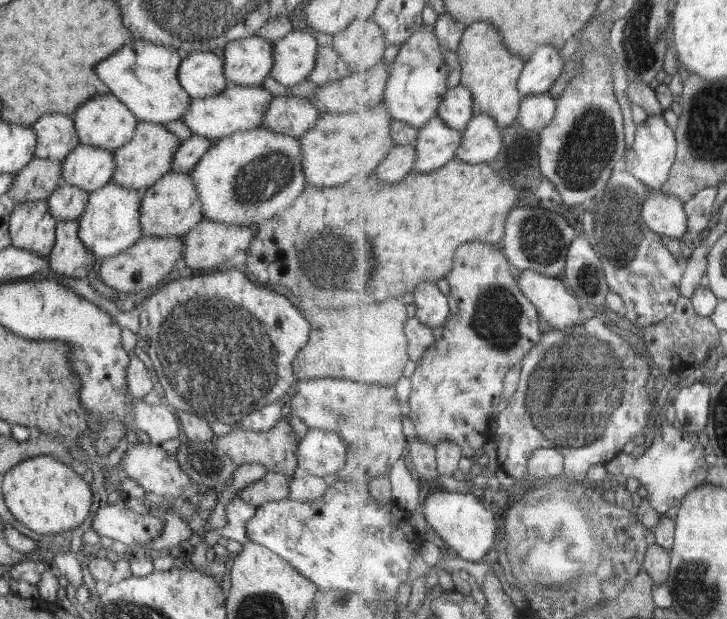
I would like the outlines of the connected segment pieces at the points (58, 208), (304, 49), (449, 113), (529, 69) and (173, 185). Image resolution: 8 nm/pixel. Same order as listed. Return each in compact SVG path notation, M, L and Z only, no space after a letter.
M61 182L46 201L53 218L60 223L78 220L86 208L88 197L86 190Z
M300 29L273 43L274 66L270 77L290 88L307 80L316 64L318 43L314 34Z
M466 86L452 87L445 96L439 114L454 128L465 131L478 115L478 102L474 91Z
M544 45L531 57L521 77L524 94L544 94L556 85L568 65L562 58L561 49L555 45Z
M171 170L143 191L140 212L139 226L142 229L142 236L158 238L181 237L194 229L194 226L204 218L202 202L191 174Z

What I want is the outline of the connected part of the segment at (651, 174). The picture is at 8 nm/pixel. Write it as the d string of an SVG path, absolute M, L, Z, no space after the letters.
M664 114L649 115L646 122L638 126L636 140L626 156L626 165L630 172L641 178L646 184L661 190L673 177L674 165L679 157L680 139Z

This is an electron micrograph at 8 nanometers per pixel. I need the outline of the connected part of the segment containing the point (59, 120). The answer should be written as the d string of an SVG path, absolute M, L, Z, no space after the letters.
M46 113L34 122L32 128L36 133L36 158L63 160L80 142L71 115Z

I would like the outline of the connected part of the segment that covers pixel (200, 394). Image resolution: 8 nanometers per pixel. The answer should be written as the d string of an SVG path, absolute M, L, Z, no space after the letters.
M230 267L218 272L213 270L211 274L209 274L209 271L200 272L200 274L193 273L189 275L188 278L182 277L181 274L181 276L179 275L174 281L165 281L159 286L158 292L148 298L144 300L139 299L136 310L134 307L134 312L138 314L138 322L136 322L136 314L134 314L134 318L132 318L132 314L130 314L128 310L128 314L122 314L122 316L120 316L118 324L120 324L122 318L124 318L125 328L129 328L137 335L139 346L149 355L150 362L153 362L153 366L148 366L148 370L157 371L162 390L164 390L163 401L168 404L175 413L189 412L191 415L197 415L197 418L206 419L209 423L217 421L219 423L238 425L240 420L246 418L246 416L250 416L251 412L274 402L281 402L284 398L287 398L296 382L296 376L293 373L292 366L293 360L296 358L298 351L306 346L312 330L310 324L308 324L308 320L300 314L300 310L298 310L296 306L292 306L292 302L288 302L284 296L274 294L274 292L275 291L270 290L268 287L264 287L250 279L240 267Z

